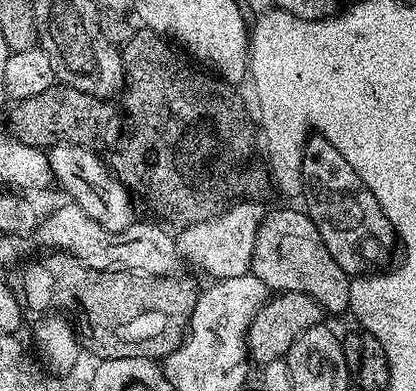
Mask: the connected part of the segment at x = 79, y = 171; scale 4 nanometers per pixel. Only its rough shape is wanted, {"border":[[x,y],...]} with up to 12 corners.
{"border":[[59,143],[56,183],[87,216],[119,232],[135,220],[130,191],[104,157]]}

